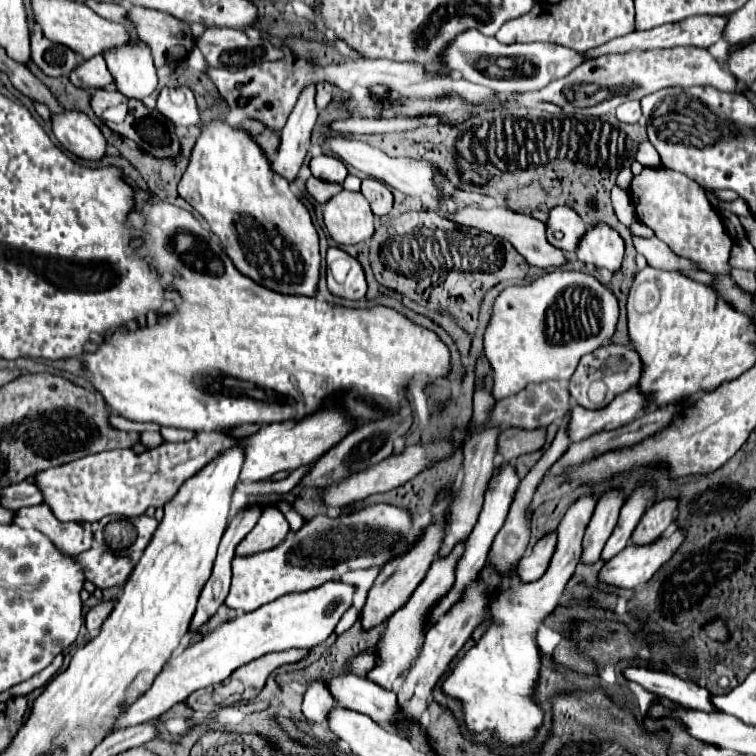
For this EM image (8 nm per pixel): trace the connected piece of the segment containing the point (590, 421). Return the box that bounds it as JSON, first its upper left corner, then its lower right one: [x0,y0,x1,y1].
[568,387,650,441]

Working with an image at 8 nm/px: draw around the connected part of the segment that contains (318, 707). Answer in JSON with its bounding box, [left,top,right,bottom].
[302,681,336,723]

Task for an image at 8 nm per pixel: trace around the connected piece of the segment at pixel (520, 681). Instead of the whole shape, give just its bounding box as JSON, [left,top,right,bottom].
[442,495,596,745]

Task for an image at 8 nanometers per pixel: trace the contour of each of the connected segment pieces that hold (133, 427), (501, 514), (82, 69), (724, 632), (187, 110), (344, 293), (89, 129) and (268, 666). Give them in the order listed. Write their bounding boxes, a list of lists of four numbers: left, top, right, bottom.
[[110,415,160,433],[428,463,520,625],[70,55,114,93],[704,617,730,643],[156,87,200,127],[328,257,366,299],[52,111,106,159],[232,649,308,699]]

